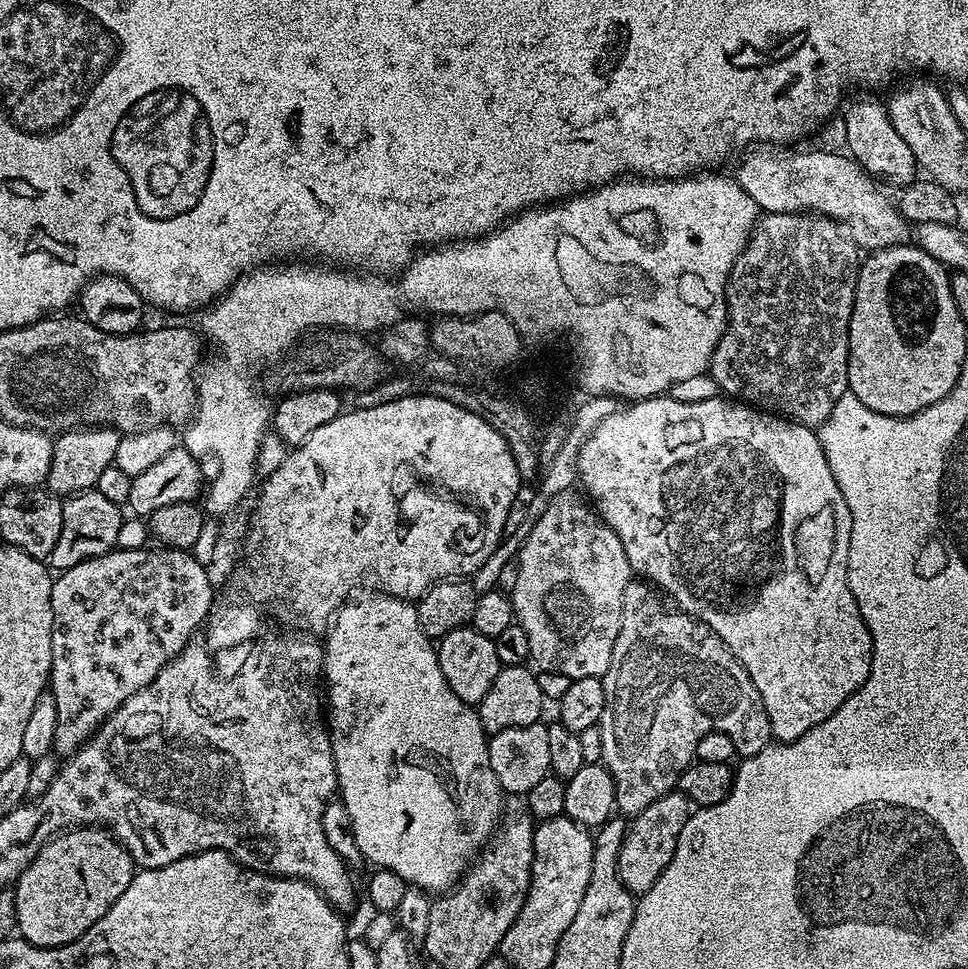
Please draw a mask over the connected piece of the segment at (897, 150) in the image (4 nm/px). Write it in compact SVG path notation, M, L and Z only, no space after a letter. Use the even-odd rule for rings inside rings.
M856 96L845 99L842 104L842 116L844 112L844 140L848 143L847 151L853 160L868 173L869 176L877 181L885 180L888 184L900 184L899 186L907 186L917 179L918 165L914 158L914 150L910 150L910 146L906 146L906 141L902 139L902 134L898 134L898 130L894 130L894 122L890 122L887 107L883 103L880 104L876 100L871 100L868 96Z

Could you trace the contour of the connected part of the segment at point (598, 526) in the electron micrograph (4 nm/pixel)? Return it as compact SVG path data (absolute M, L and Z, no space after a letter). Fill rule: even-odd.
M569 490L547 501L544 513L531 521L518 554L518 582L510 594L512 611L522 630L526 630L526 638L530 638L530 660L540 672L566 674L571 680L603 678L622 626L622 594L634 573L618 534L604 524L583 495L574 493Z

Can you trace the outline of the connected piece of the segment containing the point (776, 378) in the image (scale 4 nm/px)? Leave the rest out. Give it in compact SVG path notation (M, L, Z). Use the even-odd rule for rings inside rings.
M769 212L761 215L752 227L752 233L742 254L738 254L728 275L728 285L724 291L724 297L728 303L728 327L724 329L722 338L714 350L710 365L710 374L714 378L717 389L727 394L733 401L743 402L753 408L791 418L798 424L809 426L824 424L826 418L830 418L834 410L834 402L838 402L838 398L842 398L842 394L849 391L848 335L861 263L861 249L857 248L852 237L848 235L847 228L839 224L837 220L830 219L829 216L817 216L810 212Z

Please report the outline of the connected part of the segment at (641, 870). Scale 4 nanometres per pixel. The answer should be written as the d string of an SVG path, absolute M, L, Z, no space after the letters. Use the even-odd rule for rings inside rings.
M673 790L658 798L658 802L650 802L646 810L631 817L620 851L620 877L633 897L643 896L646 890L650 890L650 886L654 886L654 882L658 882L670 858L674 858L678 834L682 834L682 826L686 826L693 811L692 799L679 790Z

